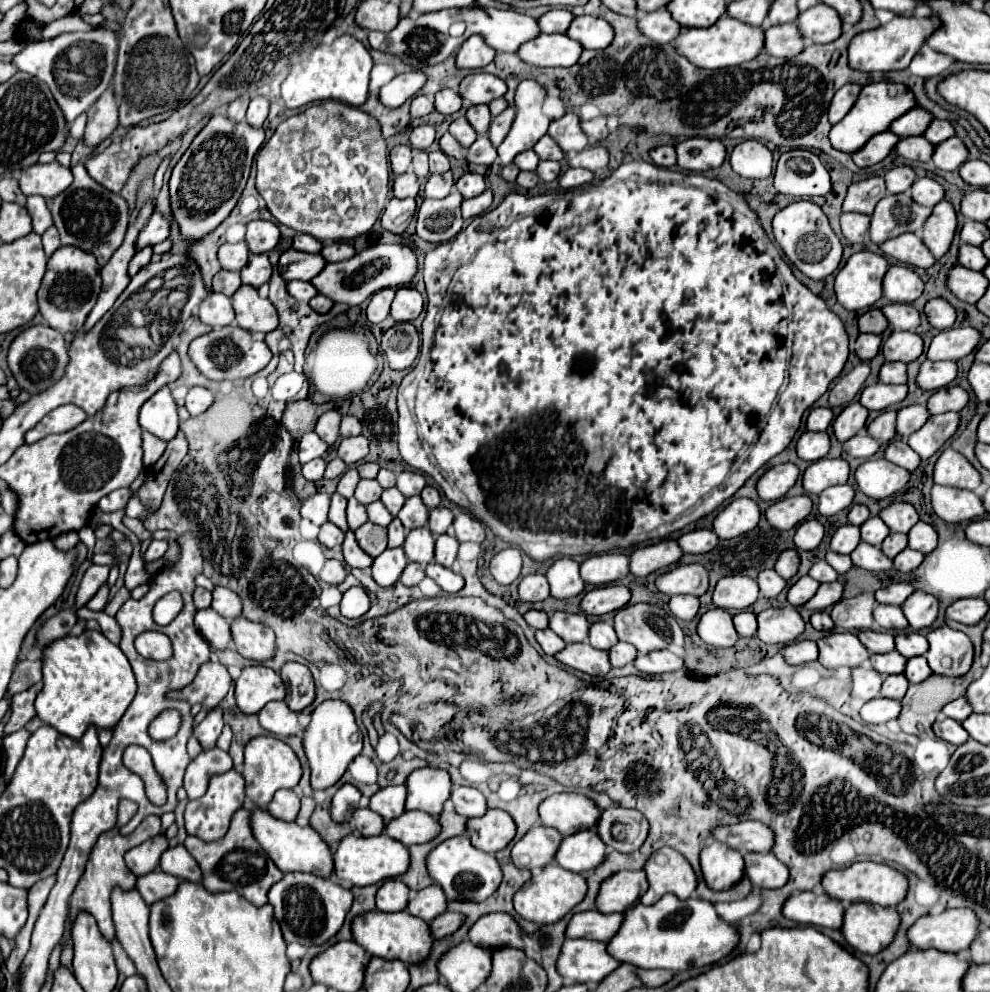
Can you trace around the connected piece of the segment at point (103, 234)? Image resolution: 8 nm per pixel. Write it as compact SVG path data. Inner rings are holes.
M84 163L74 165L72 173L74 173L72 185L66 191L62 191L60 195L48 199L48 209L52 213L54 225L58 227L60 241L64 245L76 245L76 247L92 253L98 259L100 267L104 267L108 263L108 259L112 257L112 253L124 241L128 221L130 221L128 205L120 195L96 185L96 181L88 175Z

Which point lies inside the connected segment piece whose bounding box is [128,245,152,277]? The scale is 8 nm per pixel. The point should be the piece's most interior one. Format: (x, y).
(142, 257)

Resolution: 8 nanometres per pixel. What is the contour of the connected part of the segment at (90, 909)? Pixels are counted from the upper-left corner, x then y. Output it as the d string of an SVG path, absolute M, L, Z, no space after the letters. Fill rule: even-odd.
M150 817L150 819L144 819L144 823L140 823L140 827L136 827L136 831L126 835L126 837L122 837L116 829L108 831L106 835L100 835L100 839L98 839L98 843L92 849L92 855L88 859L88 867L84 871L84 877L80 879L76 891L72 893L72 899L70 899L70 923L74 923L74 919L76 919L76 915L80 911L86 911L96 919L98 929L104 935L104 939L108 939L110 943L116 939L114 921L112 921L112 907L110 907L110 893L112 893L114 887L120 887L124 891L130 891L130 889L136 887L136 877L128 871L128 867L124 863L124 853L128 849L152 839L158 833L160 833L160 819Z

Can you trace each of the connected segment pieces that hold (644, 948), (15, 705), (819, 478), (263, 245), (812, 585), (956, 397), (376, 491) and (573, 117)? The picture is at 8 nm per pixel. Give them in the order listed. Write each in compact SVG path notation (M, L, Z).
M668 893L658 903L650 907L638 903L624 915L624 925L608 943L608 951L614 959L640 969L686 971L692 967L706 967L730 955L740 943L738 927L720 919L710 901L696 897L678 901L676 895Z
M36 683L28 691L18 693L18 695L12 697L12 715L10 715L10 721L8 721L6 729L4 729L6 735L22 729L36 715L34 713L34 699L40 693L40 689L42 689L42 683Z
M820 459L804 473L806 493L822 493L826 487L844 485L850 477L850 465L844 459Z
M250 221L248 223L248 233L246 233L246 243L252 253L268 253L278 245L280 239L280 229L272 221Z
M808 575L800 577L788 591L788 603L794 607L802 607L804 603L808 603L816 595L818 587L820 587L820 583L816 579L812 579Z
M944 387L938 389L930 399L928 399L928 411L932 415L936 413L946 413L946 411L962 411L968 405L968 391L962 387Z
M360 479L354 497L362 503L362 505L370 505L374 501L378 501L382 495L382 487L378 485L376 479Z
M568 111L562 119L556 119L548 127L548 135L560 145L564 153L568 151L582 151L588 147L588 137L580 129L580 119L576 113Z

